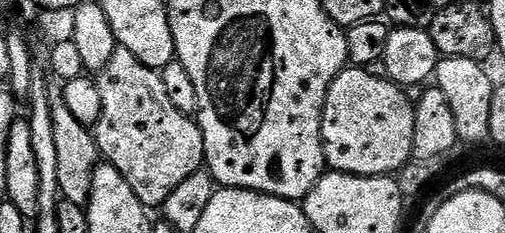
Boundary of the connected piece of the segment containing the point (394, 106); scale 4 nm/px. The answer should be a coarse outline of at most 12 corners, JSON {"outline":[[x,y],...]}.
{"outline":[[346,66],[325,95],[325,162],[389,177],[413,159],[414,100]]}

